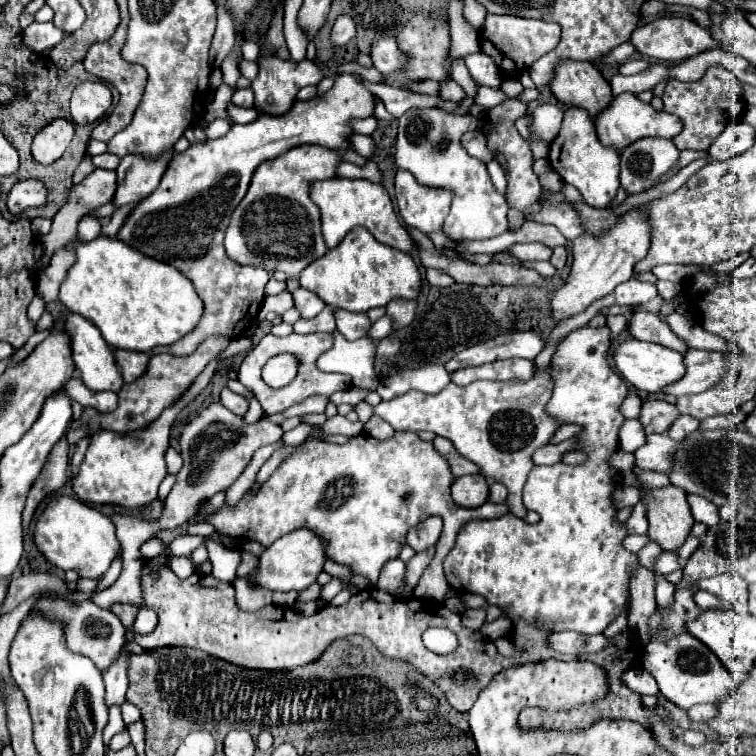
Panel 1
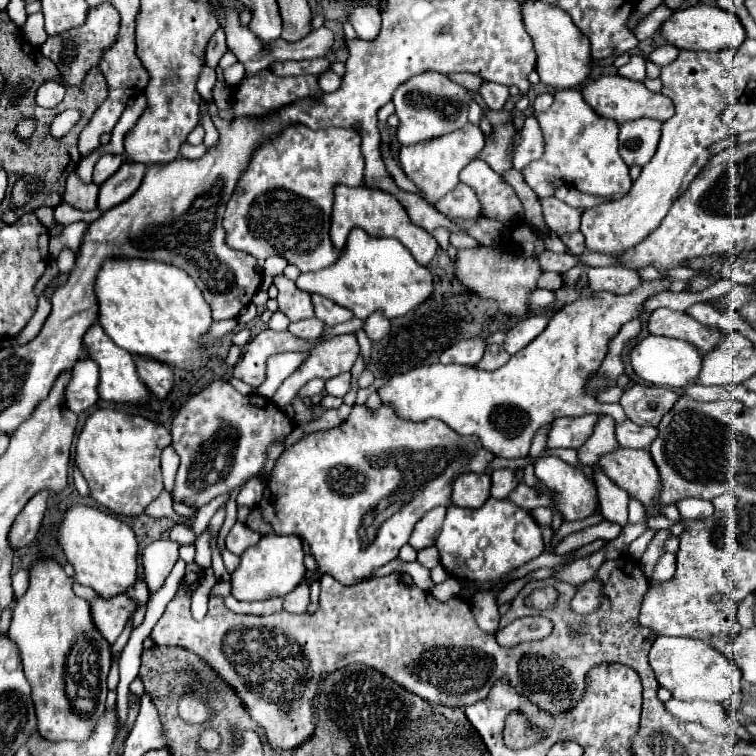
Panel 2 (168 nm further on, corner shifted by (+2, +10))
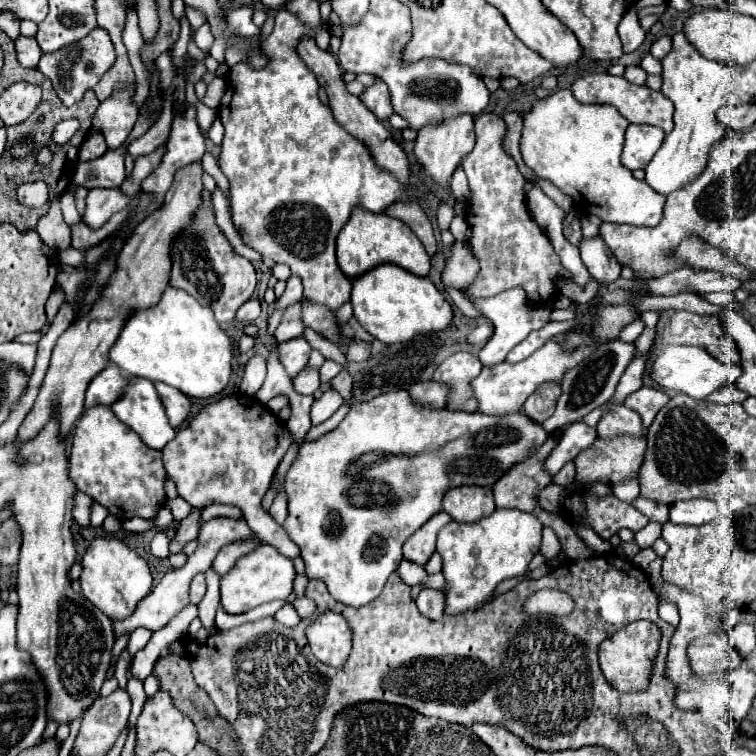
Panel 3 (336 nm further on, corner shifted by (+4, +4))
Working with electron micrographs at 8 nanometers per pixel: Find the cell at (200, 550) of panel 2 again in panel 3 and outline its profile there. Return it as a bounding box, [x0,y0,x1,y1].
[190,573,206,605]

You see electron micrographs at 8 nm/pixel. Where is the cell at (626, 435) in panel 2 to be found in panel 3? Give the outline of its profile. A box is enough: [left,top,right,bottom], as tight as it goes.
[596,403,644,437]

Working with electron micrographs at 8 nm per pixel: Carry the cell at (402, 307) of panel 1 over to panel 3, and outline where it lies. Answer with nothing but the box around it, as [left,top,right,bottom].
[346,339,372,363]

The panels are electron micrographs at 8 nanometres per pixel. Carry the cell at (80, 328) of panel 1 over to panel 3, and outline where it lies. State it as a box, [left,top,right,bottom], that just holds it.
[110,377,176,449]

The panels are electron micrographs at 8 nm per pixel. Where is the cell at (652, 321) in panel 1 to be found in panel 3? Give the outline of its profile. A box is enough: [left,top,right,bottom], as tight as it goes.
[662,311,740,363]

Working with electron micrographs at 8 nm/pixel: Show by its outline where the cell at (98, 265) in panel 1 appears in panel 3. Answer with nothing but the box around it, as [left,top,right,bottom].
[110,287,232,399]

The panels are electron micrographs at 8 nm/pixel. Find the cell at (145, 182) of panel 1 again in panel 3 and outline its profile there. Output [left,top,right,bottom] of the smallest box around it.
[82,189,130,229]

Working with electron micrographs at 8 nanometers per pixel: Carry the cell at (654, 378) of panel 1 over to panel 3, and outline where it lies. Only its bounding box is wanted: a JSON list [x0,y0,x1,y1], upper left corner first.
[652,345,742,399]

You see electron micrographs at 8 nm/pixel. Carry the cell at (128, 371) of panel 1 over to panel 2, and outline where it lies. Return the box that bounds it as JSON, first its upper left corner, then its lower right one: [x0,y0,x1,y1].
[132,357,174,399]

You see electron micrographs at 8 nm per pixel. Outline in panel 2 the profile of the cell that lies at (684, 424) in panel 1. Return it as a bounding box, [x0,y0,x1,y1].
[684,385,724,401]

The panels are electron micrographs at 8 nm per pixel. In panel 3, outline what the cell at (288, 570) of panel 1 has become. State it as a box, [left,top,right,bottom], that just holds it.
[220,545,294,615]

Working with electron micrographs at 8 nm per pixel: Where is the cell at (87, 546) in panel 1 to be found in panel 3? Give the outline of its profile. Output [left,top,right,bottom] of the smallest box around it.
[80,537,152,621]

